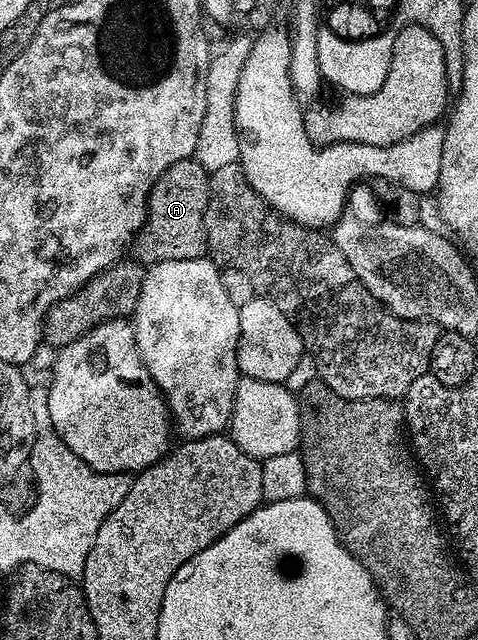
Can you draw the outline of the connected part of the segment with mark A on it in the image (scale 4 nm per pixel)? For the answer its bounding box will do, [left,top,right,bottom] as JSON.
[133,160,210,266]

